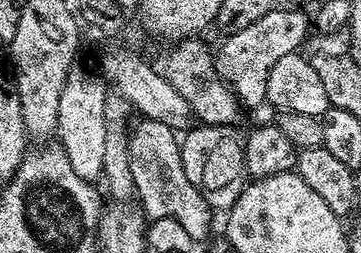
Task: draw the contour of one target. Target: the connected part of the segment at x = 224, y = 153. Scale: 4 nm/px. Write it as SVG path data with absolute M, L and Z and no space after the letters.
M195 125L181 135L182 163L188 180L201 192L211 211L228 212L236 204L240 192L248 185L244 164L244 138L233 126Z

